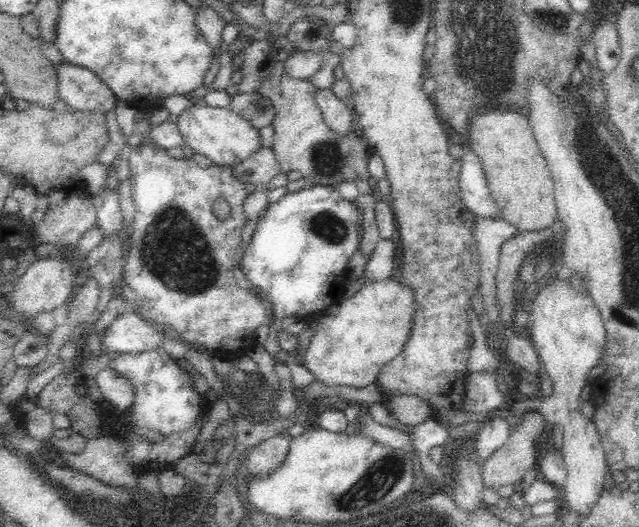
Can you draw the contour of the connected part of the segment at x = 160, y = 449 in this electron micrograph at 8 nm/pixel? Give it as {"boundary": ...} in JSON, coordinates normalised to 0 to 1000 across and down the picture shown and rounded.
{"boundary":[[[254,658],[214,672],[185,670],[163,662],[161,674],[171,681],[169,696],[200,719],[211,742],[202,778],[175,782],[175,778],[166,774],[158,776],[158,763],[150,765],[156,770],[156,782],[163,795],[161,806],[166,806],[161,822],[177,825],[189,837],[192,848],[196,848],[196,875],[216,896],[216,901],[222,894],[246,894],[249,898],[266,890],[272,875],[285,871],[293,861],[300,861],[307,844],[307,829],[313,825],[313,816],[318,810],[316,805],[310,805],[310,791],[327,784],[330,769],[322,750],[313,748],[304,736],[299,710],[285,700]]]}

